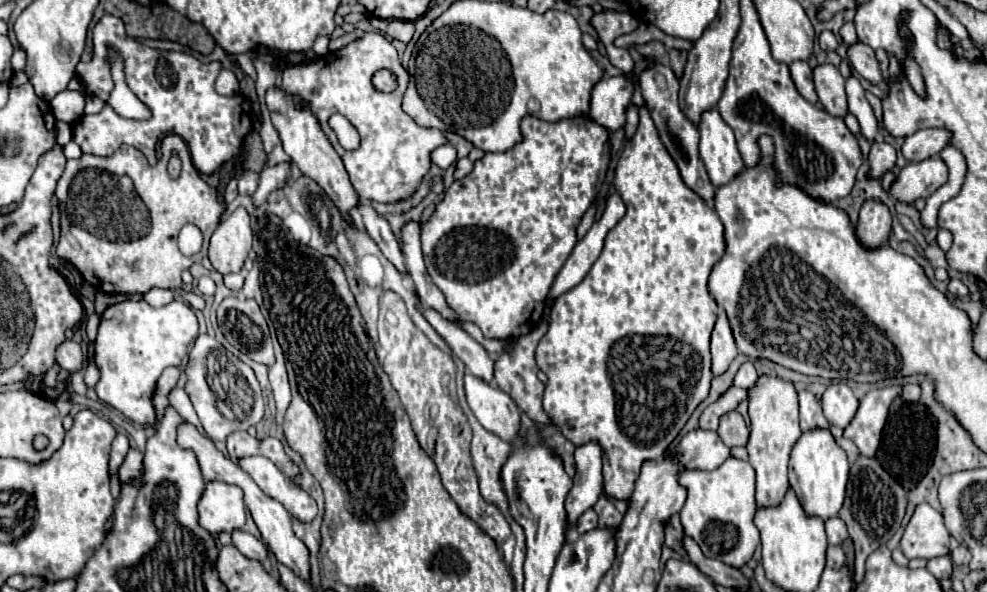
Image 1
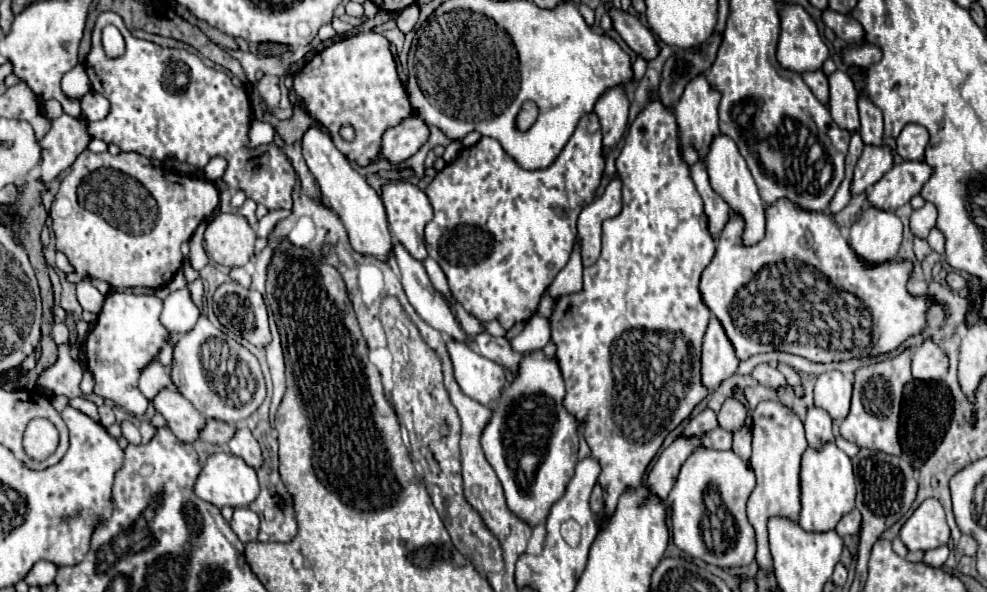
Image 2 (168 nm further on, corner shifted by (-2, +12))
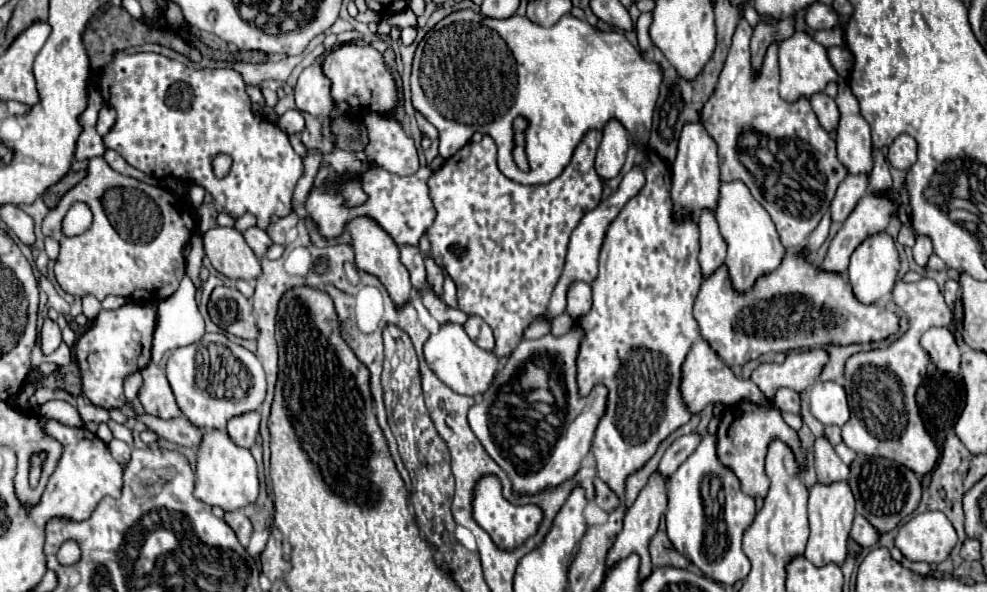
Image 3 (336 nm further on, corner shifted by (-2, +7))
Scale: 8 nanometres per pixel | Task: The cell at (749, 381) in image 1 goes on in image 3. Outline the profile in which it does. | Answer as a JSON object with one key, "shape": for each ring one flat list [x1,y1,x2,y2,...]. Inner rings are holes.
{"shape":[[778,389,774,395,774,403,782,409,782,411,792,411,792,413,800,413,800,401,798,401,798,393,792,389]]}

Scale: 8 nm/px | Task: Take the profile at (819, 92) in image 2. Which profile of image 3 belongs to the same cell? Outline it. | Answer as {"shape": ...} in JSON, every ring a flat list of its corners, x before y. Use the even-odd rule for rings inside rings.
{"shape":[[816,93,816,95,810,97,810,103,812,103,812,109,814,109,820,125,826,131,834,131,836,129,836,121,840,119,836,101,832,97,828,97,826,93]]}

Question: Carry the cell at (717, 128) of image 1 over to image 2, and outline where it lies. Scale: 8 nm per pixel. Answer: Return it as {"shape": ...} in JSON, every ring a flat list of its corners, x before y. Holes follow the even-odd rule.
{"shape":[[718,134,710,146,710,152,706,156,706,162,708,162,708,176,710,176,710,186,714,188,714,192,718,192,724,202,730,206,730,210,734,214,738,214,742,220,744,220,744,234,742,234,742,244,744,246,752,246,752,244,758,244,762,238,764,238,764,232,766,232,766,216,764,216,764,202,758,194,758,188,756,188,756,182,752,178,752,174,748,172,746,168,746,162,744,158,740,156,736,144,724,136,724,134]]}

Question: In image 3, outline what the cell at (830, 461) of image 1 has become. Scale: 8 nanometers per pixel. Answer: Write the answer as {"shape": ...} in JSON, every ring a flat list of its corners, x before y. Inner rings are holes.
{"shape":[[848,481,812,485,810,501,808,501,808,517,810,517,810,537,808,537,804,555,814,565,826,565,828,561,842,565,846,559,848,533,850,533,852,521,854,521,854,495,850,491]]}

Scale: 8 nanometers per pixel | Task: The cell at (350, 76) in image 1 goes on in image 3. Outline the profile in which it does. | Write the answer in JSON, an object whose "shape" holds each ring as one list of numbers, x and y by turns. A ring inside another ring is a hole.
{"shape":[[346,43,332,51,324,59,324,75,330,79,330,97,334,103,348,103,348,117,350,119,362,119,368,113,376,115,388,115,394,111,398,95,396,95,396,81,390,73,390,67,384,63,384,57,380,51,376,51,372,45,356,45]]}

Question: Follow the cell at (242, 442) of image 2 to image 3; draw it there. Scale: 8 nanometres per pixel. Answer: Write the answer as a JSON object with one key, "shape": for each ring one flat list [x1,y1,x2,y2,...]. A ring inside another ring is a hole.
{"shape":[[246,413,244,417,234,417,232,421,228,421,228,435,238,447,250,449,256,439,258,425,260,425,260,413]]}

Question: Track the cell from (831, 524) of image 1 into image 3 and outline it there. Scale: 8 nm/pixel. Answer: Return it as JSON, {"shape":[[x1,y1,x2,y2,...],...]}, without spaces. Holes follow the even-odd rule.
{"shape":[[856,515,852,531,850,531,850,537,862,547,874,547,878,543,878,539,880,539,876,529,862,515]]}

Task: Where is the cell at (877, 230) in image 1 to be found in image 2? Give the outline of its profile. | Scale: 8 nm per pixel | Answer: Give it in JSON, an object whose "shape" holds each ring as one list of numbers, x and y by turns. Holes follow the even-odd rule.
{"shape":[[864,208,850,228,850,244,868,266,892,262,902,244,902,222,894,212]]}

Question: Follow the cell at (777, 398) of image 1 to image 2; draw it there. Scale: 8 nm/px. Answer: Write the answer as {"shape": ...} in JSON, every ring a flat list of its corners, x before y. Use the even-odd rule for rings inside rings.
{"shape":[[760,402,752,412,752,458,756,488,748,500,748,520,756,534,756,562,766,574,774,574,766,524,772,516,796,520,800,516,800,460,808,448,802,422,780,402]]}

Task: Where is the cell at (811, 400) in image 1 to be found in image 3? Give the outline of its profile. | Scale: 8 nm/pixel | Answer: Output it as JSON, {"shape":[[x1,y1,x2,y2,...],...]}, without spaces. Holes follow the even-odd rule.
{"shape":[[820,435,814,439,814,469,818,475,818,481,840,481,848,479,848,465,840,461,840,457,834,453,834,447,830,445,826,435]]}

